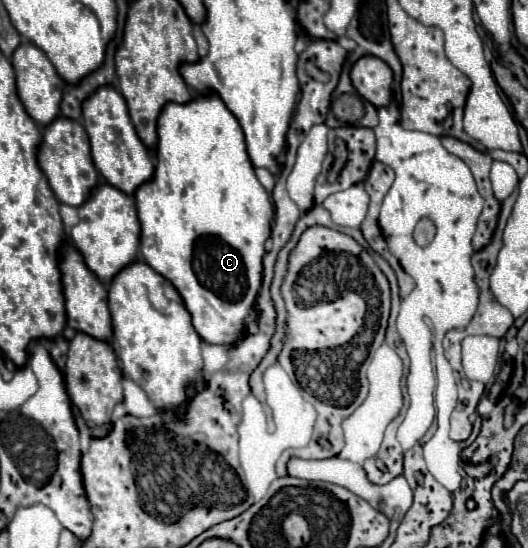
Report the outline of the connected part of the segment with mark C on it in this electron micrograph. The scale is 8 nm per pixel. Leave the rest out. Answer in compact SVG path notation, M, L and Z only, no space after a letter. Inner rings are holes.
M207 92L207 94L199 94L193 100L185 102L185 104L177 104L177 102L167 102L157 118L157 166L155 172L151 176L151 180L143 182L137 190L135 190L135 204L137 204L137 216L141 222L141 236L139 236L139 252L141 258L159 274L163 274L181 294L187 312L191 312L191 322L197 330L197 334L211 344L235 344L249 322L255 322L255 310L251 308L255 304L259 286L261 286L261 272L263 272L263 254L265 254L265 240L271 234L271 218L273 218L273 204L269 200L267 190L261 186L261 182L255 176L251 158L247 154L245 148L245 138L243 138L243 130L237 122L237 118L227 110L227 106L223 104L223 100L219 98L219 94L215 92Z

